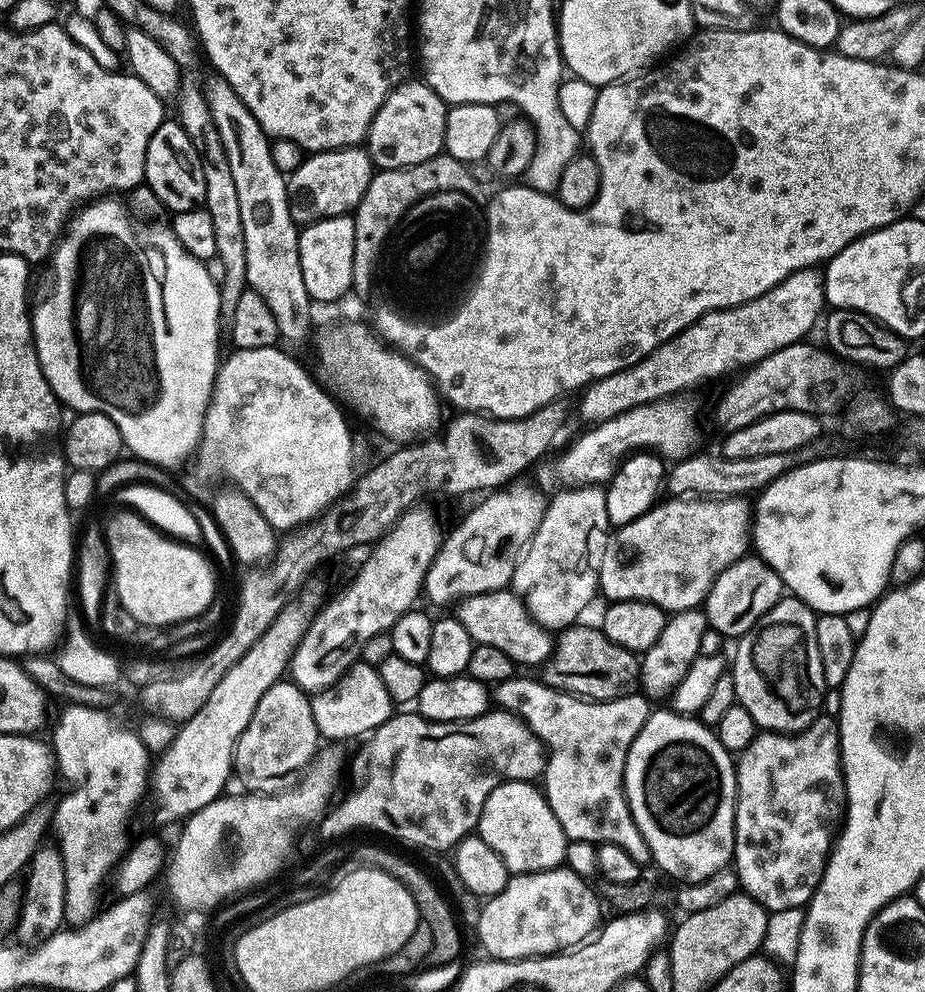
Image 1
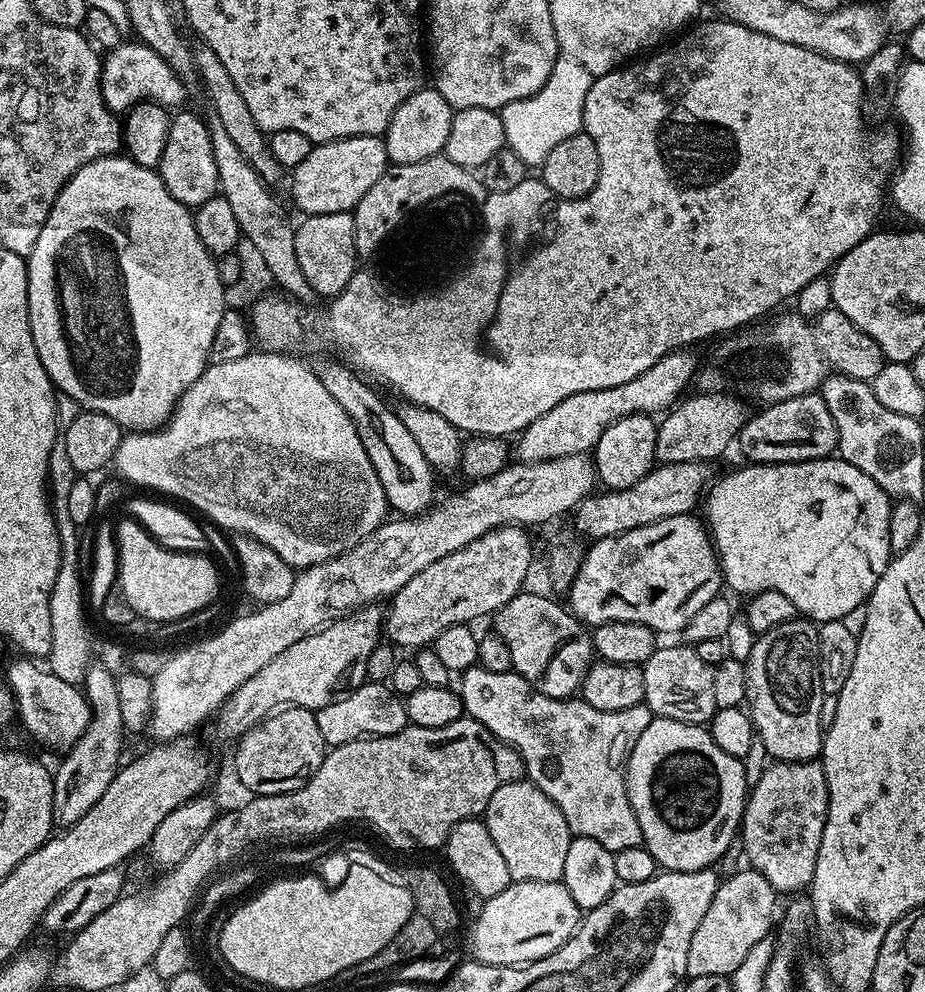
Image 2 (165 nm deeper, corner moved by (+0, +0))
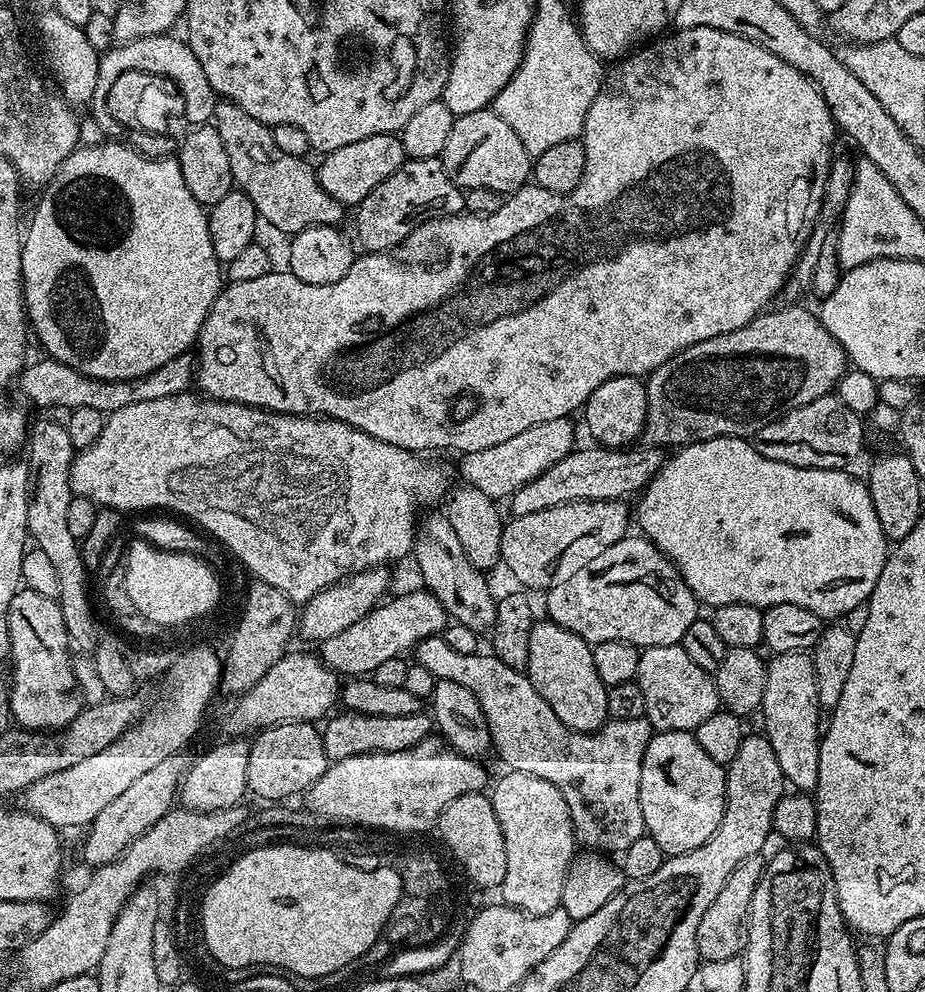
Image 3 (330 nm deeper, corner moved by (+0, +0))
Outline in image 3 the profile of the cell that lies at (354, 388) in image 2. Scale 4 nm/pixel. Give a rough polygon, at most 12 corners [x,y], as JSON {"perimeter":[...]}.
{"perimeter":[[447,515],[428,516],[411,555],[455,623],[491,629],[497,597]]}

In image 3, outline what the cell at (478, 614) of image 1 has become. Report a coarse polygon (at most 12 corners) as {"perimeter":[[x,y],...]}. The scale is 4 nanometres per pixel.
{"perimeter":[[533,623],[526,675],[570,730],[608,723],[592,645]]}

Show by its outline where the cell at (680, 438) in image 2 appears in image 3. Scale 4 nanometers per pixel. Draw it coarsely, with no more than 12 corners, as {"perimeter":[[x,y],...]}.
{"perimeter":[[660,446],[577,447],[510,497],[511,515],[643,492]]}

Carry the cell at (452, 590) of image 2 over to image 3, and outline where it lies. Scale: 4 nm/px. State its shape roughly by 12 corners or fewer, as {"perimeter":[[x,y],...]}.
{"perimeter":[[427,590],[393,595],[319,641],[324,665],[364,678],[446,627]]}

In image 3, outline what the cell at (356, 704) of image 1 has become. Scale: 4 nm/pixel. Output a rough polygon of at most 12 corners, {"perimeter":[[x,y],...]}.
{"perimeter":[[344,710],[322,728],[329,762],[410,750],[429,739],[424,710],[395,718]]}

